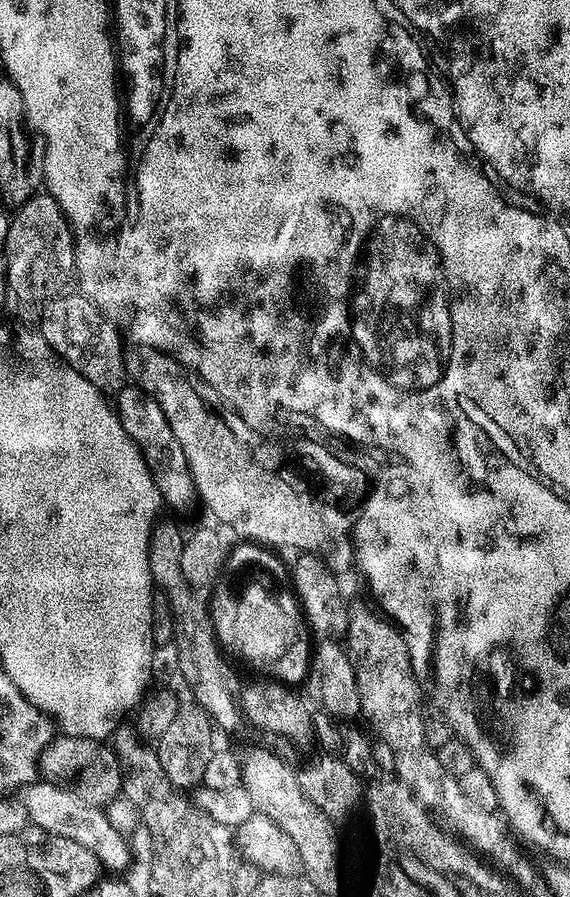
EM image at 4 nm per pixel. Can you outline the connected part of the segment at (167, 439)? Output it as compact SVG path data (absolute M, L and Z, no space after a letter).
M125 386L115 393L115 415L122 422L122 430L138 446L150 474L160 491L160 499L165 505L176 508L179 504L196 504L198 497L194 478L190 474L190 466L186 462L186 454L182 454L182 446L178 446L178 438L174 438L174 430L170 430L170 422L166 422L166 414L162 414L162 406L146 394L146 390L135 386Z

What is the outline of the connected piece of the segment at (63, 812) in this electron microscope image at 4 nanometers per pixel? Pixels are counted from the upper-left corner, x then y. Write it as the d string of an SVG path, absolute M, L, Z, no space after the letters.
M37 782L32 785L25 785L24 800L22 807L26 810L29 821L35 827L49 832L55 836L66 838L70 842L76 842L90 852L100 864L101 869L110 871L112 874L120 874L120 871L131 862L132 856L128 853L128 844L125 833L114 830L104 817L103 811L99 807L87 808L85 801L81 797L75 796L73 792L66 792L54 786Z

